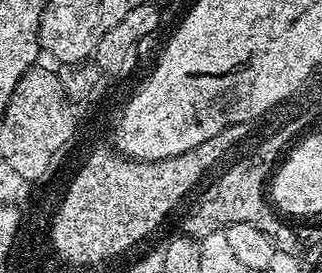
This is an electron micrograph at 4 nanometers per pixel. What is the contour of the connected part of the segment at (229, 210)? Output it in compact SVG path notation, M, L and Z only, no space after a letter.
M228 165L222 174L216 182L208 181L198 191L199 199L188 208L183 218L182 233L202 240L215 231L226 231L233 224L253 224L253 228L261 228L261 232L271 238L276 251L295 250L295 240L299 234L287 222L279 226L284 219L270 201L259 202L259 198L255 198L255 190L262 191L259 189L259 178L265 178L263 170L232 170Z

